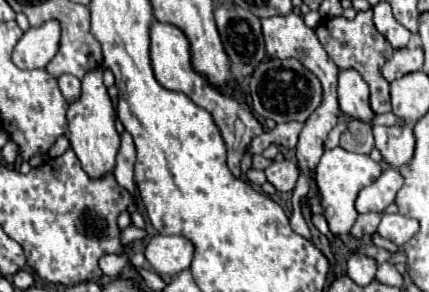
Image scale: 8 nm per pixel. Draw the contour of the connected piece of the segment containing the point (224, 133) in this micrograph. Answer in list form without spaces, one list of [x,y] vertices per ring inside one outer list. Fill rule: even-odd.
[[[153,21],[151,23],[151,29],[149,29],[149,37],[151,37],[151,65],[153,65],[153,71],[155,71],[155,77],[157,81],[169,89],[169,91],[181,91],[185,93],[195,105],[207,109],[215,121],[215,125],[219,127],[221,131],[221,137],[227,145],[227,165],[231,169],[231,173],[235,177],[241,175],[241,169],[239,169],[239,163],[241,163],[241,157],[247,149],[247,145],[251,143],[253,137],[261,135],[263,133],[263,127],[261,123],[251,115],[251,111],[247,109],[245,101],[243,101],[243,95],[239,91],[239,87],[235,89],[235,95],[233,97],[227,97],[223,93],[219,93],[217,89],[213,89],[199,73],[193,71],[191,67],[191,55],[189,55],[189,41],[187,37],[183,35],[181,29],[177,29],[175,25],[171,23],[161,23],[161,21]],[[237,121],[243,121],[243,133],[241,137],[235,133],[235,127],[237,127]]]

